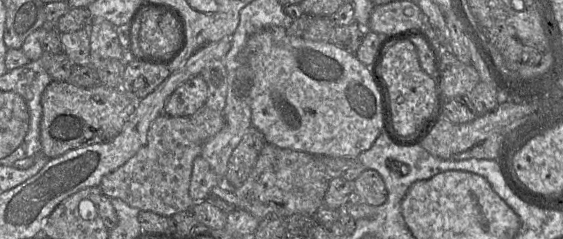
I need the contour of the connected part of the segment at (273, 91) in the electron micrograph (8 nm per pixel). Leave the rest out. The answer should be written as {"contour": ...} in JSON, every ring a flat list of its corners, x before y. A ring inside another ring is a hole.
{"contour":[[271,27,248,39,241,62,248,64,254,72,251,123,264,135,266,143,314,156,357,159,384,132,380,97,367,66,346,49,331,42,289,36,285,28]]}

